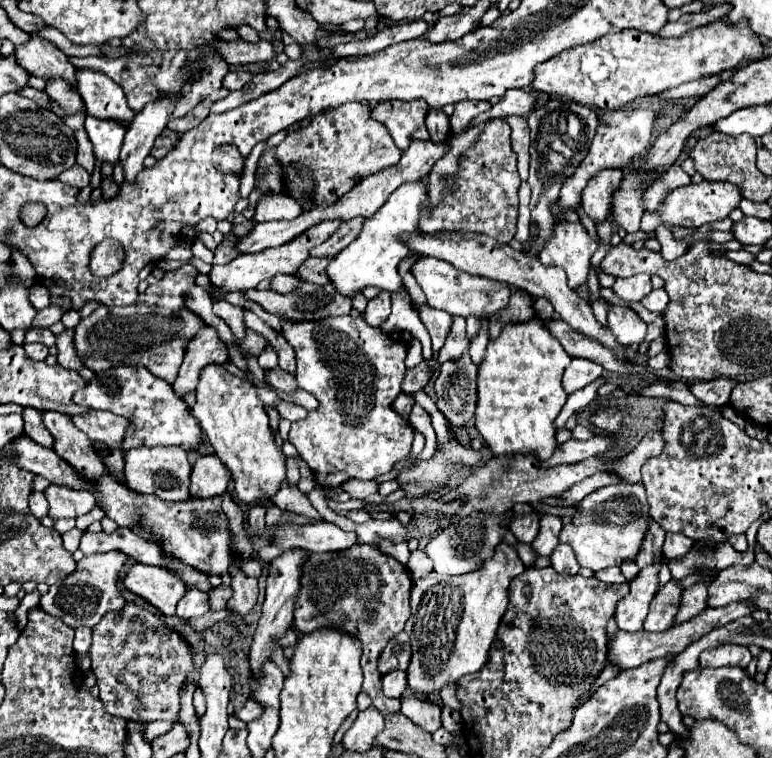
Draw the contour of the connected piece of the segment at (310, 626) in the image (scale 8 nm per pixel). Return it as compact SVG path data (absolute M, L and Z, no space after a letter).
M357 545L347 551L337 551L337 553L311 553L309 561L303 567L303 577L301 577L301 593L297 599L295 607L295 627L301 633L311 633L317 629L339 629L345 633L355 635L361 641L363 647L363 657L361 657L361 667L363 667L363 691L371 697L373 705L379 709L381 715L395 713L399 711L399 699L389 699L381 691L381 673L377 671L377 659L385 645L403 631L405 621L409 619L409 595L411 595L411 585L413 579L397 559L381 553L379 549L371 545Z

